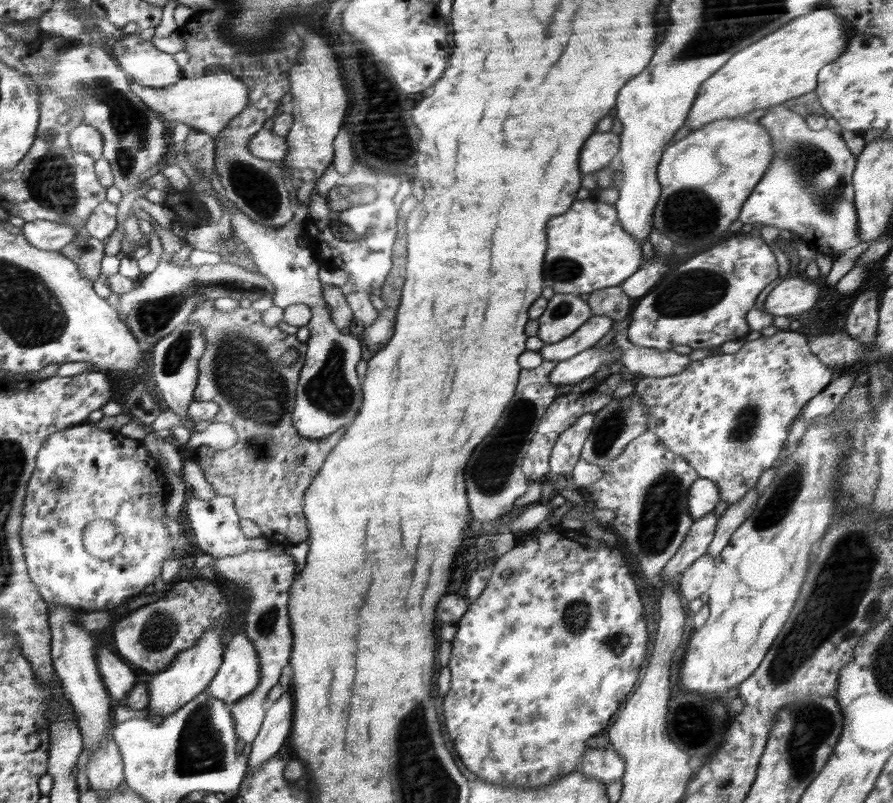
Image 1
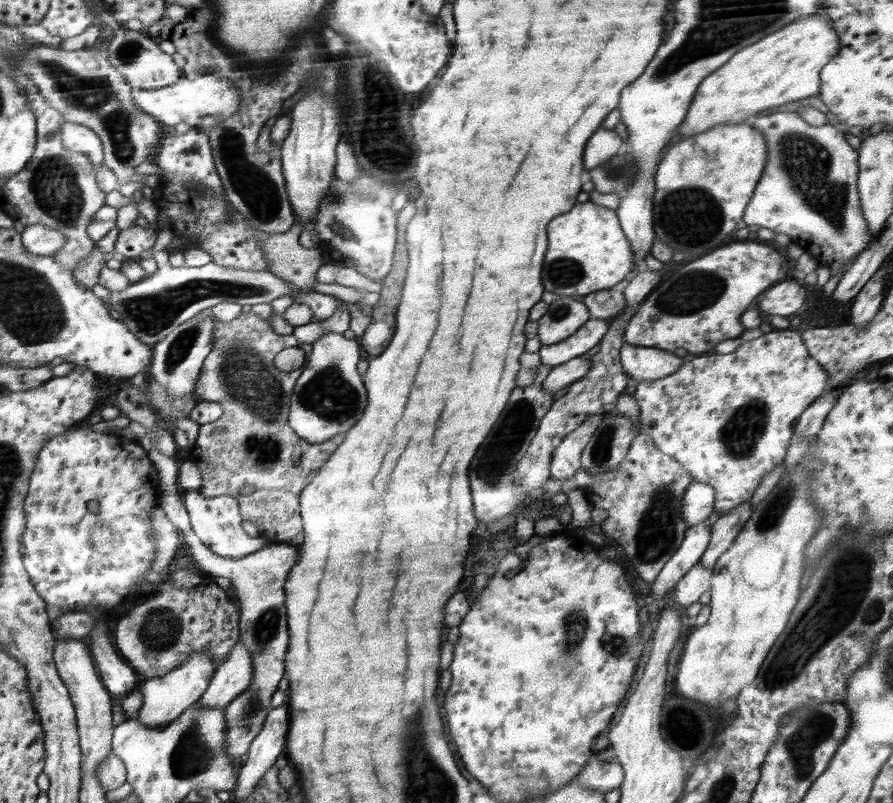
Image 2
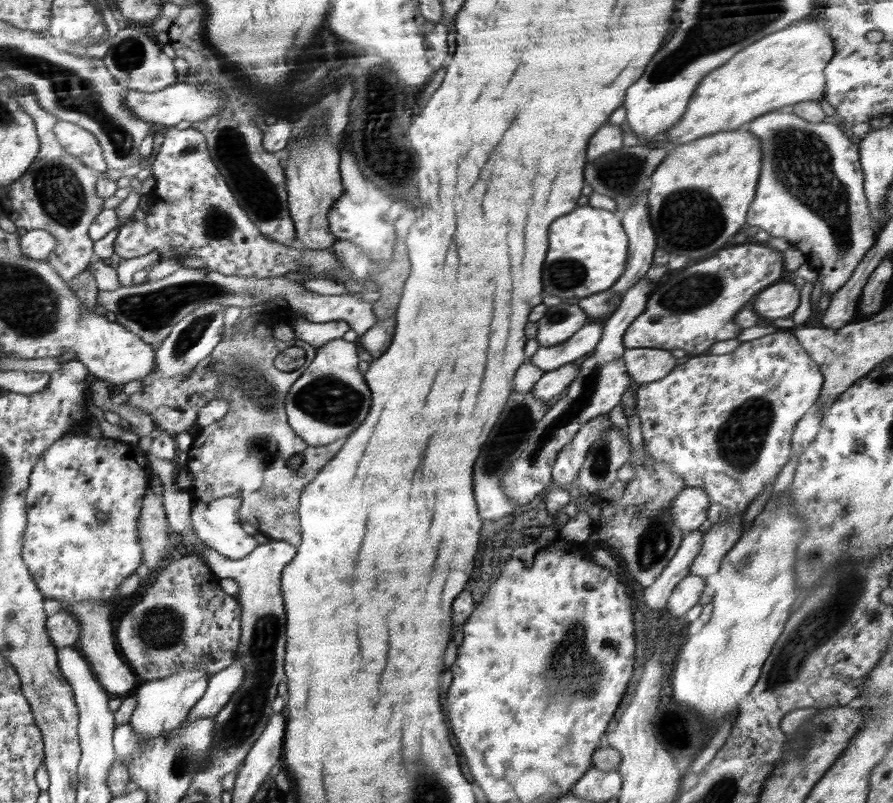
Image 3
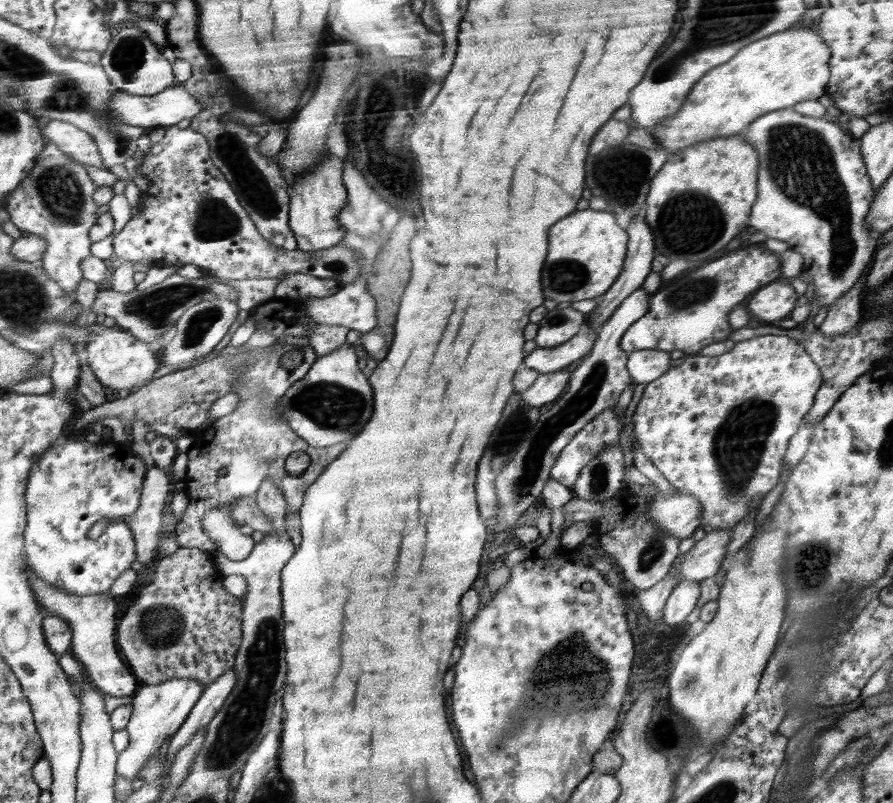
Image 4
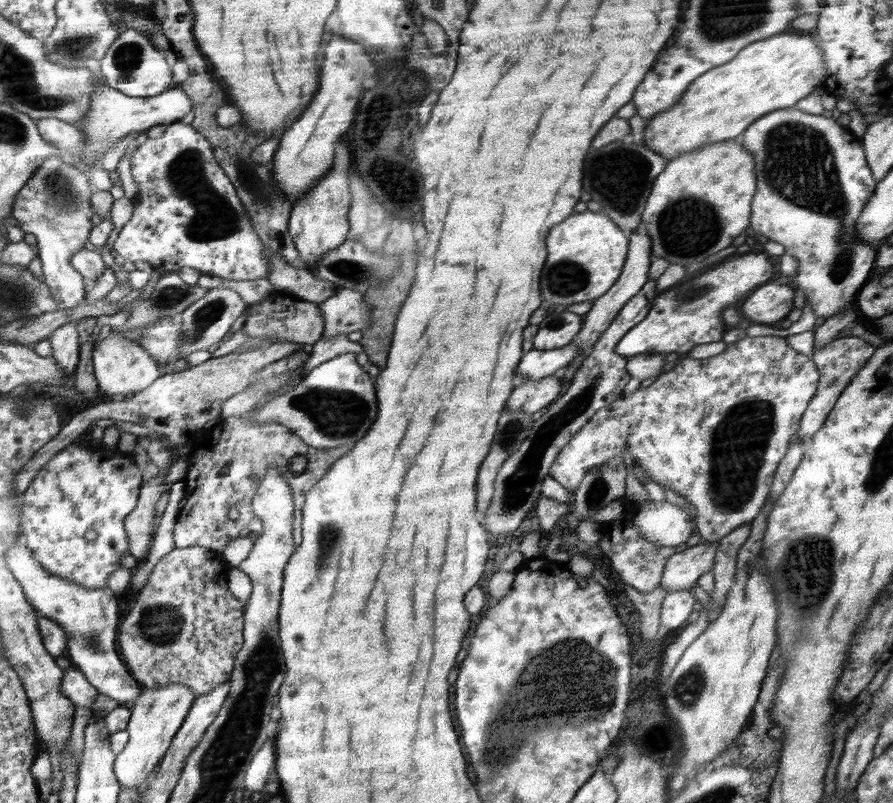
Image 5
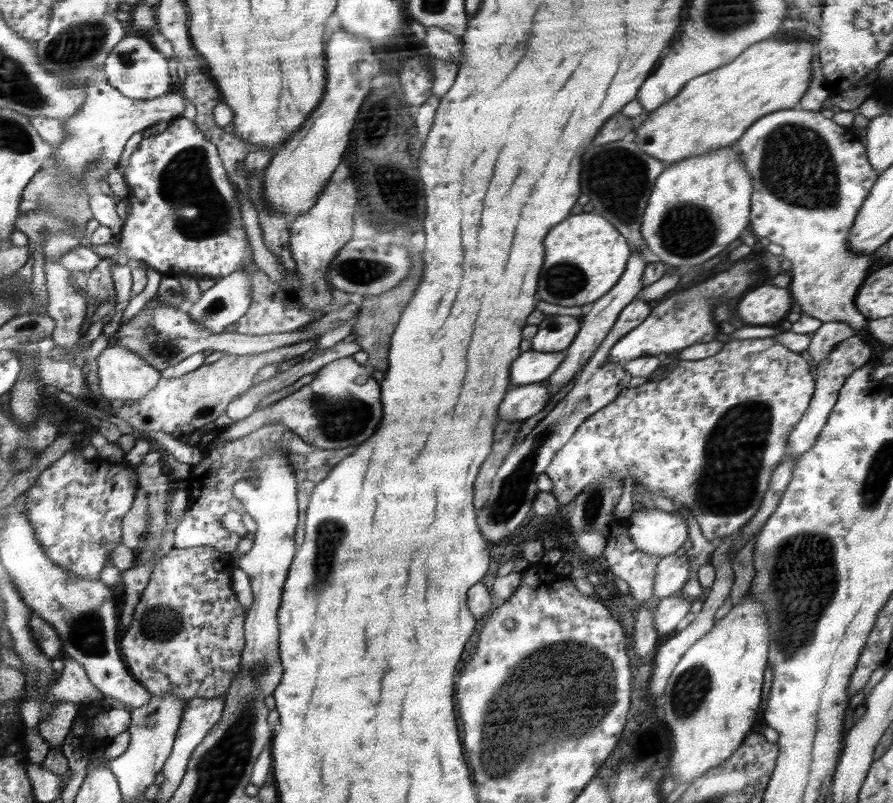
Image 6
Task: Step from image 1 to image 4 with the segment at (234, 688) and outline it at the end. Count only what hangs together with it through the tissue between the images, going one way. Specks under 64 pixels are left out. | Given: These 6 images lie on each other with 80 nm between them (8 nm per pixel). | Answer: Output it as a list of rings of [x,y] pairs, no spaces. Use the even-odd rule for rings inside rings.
[[[233,668],[207,686],[196,701],[190,716],[183,722],[182,728],[178,729],[168,740],[163,752],[166,755],[175,756],[180,749],[183,749],[193,739],[193,736],[201,728],[205,728],[215,714],[223,708],[224,701],[234,692],[237,682],[238,671]]]

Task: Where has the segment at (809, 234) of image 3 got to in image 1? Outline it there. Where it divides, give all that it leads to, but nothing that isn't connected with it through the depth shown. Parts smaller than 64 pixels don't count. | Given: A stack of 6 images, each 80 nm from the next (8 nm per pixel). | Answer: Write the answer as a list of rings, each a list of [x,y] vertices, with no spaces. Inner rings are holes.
[[[782,104],[768,107],[768,112],[762,116],[755,116],[772,137],[774,159],[764,178],[756,183],[756,188],[744,202],[740,211],[740,222],[744,224],[766,224],[776,226],[781,230],[792,230],[799,239],[816,252],[829,254],[832,258],[848,248],[860,244],[859,222],[854,204],[855,192],[852,184],[857,157],[853,156],[842,139],[841,133],[827,127],[822,130],[812,130],[805,118]]]

